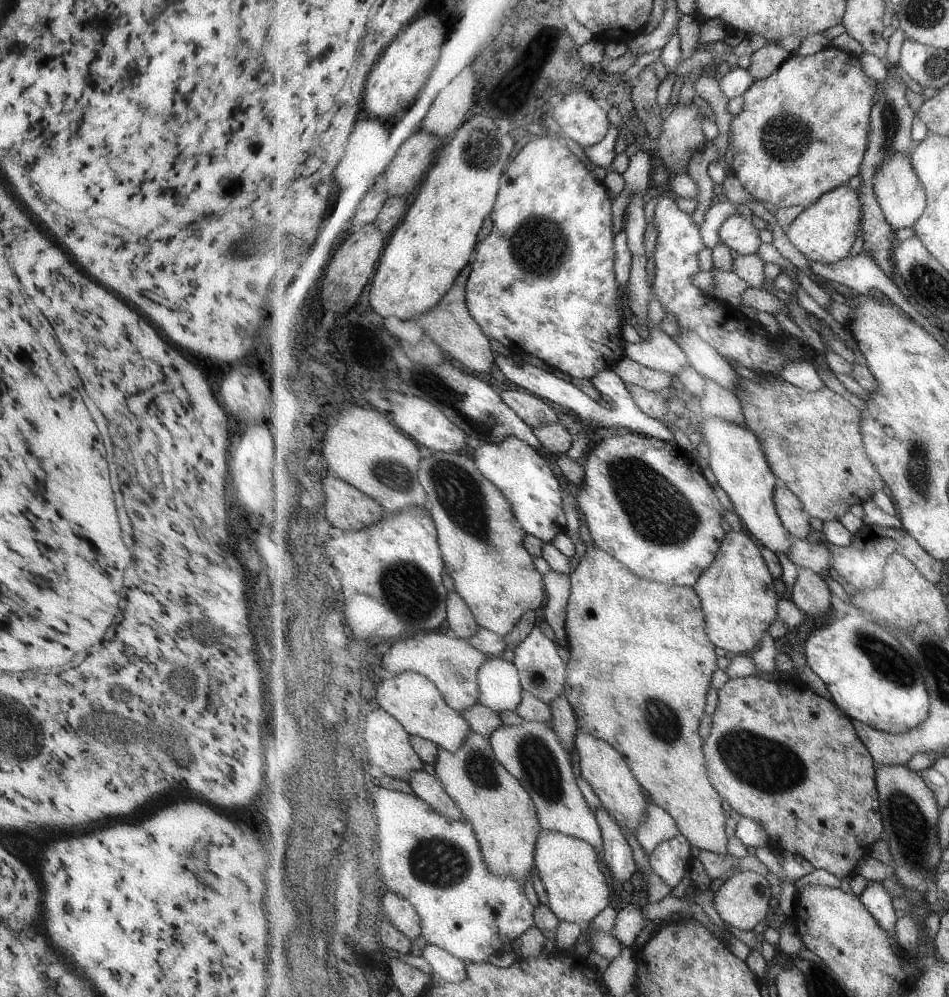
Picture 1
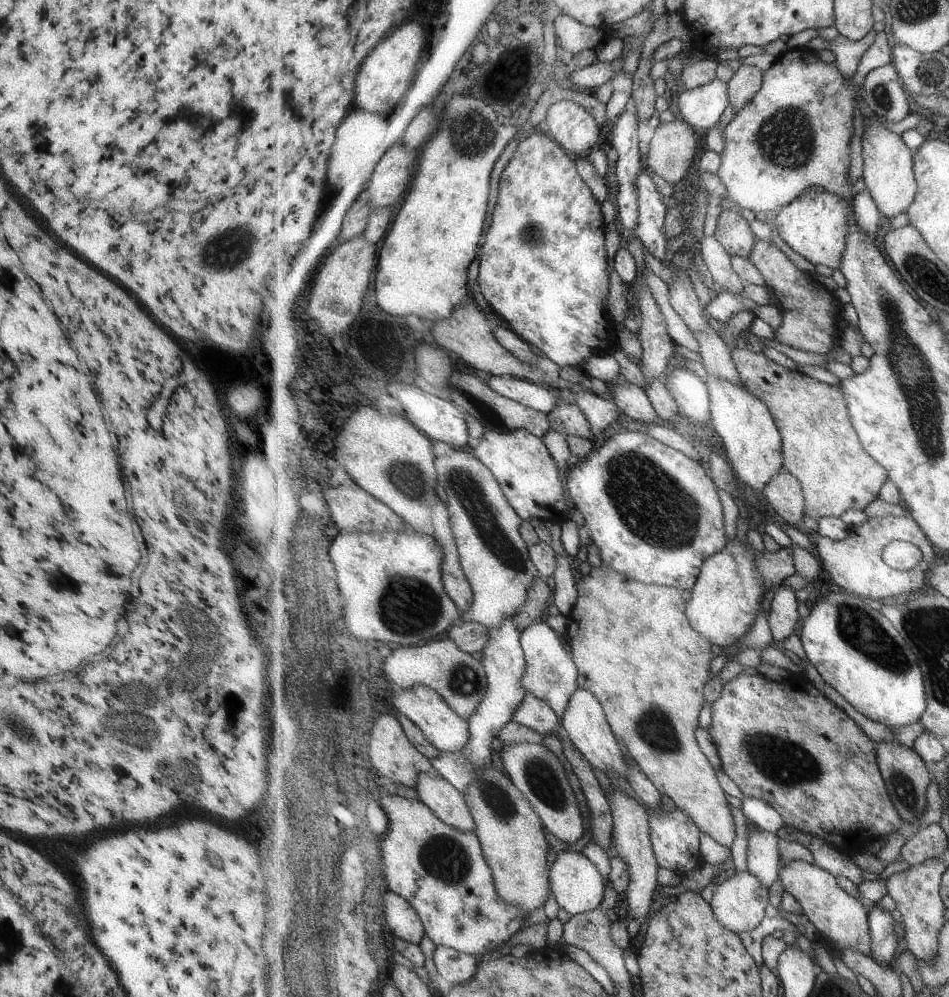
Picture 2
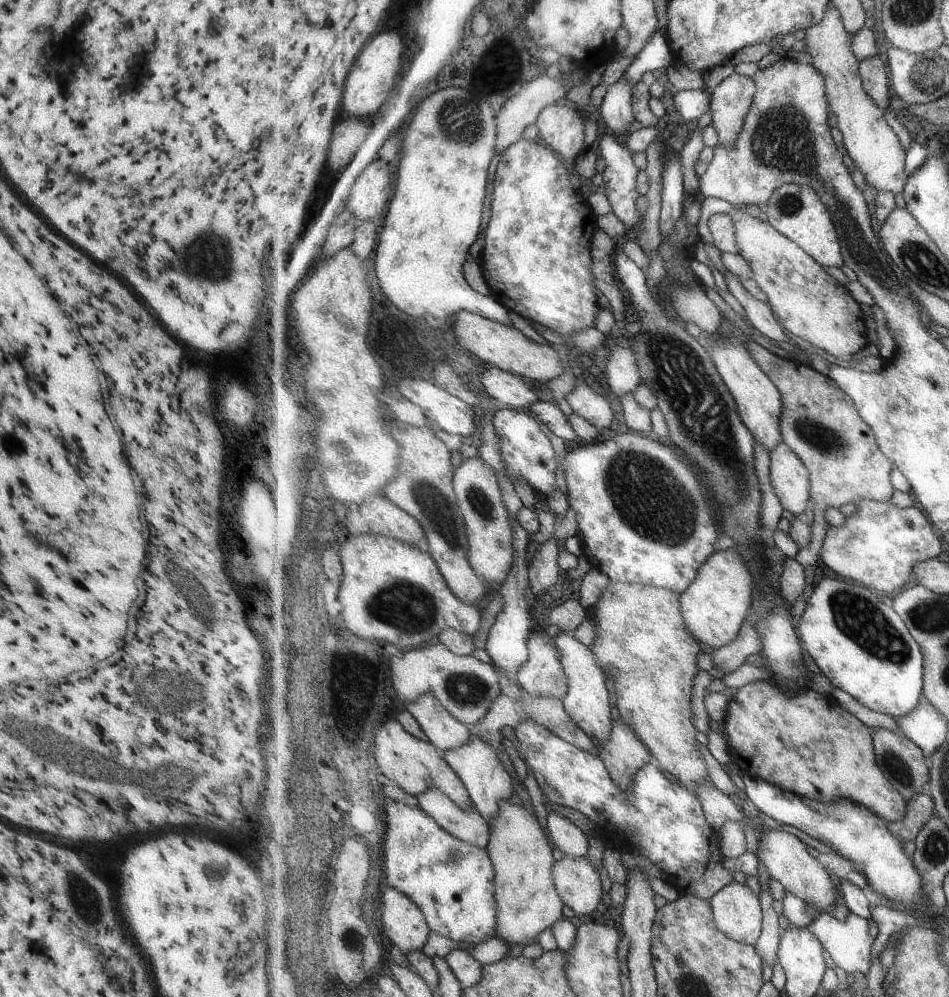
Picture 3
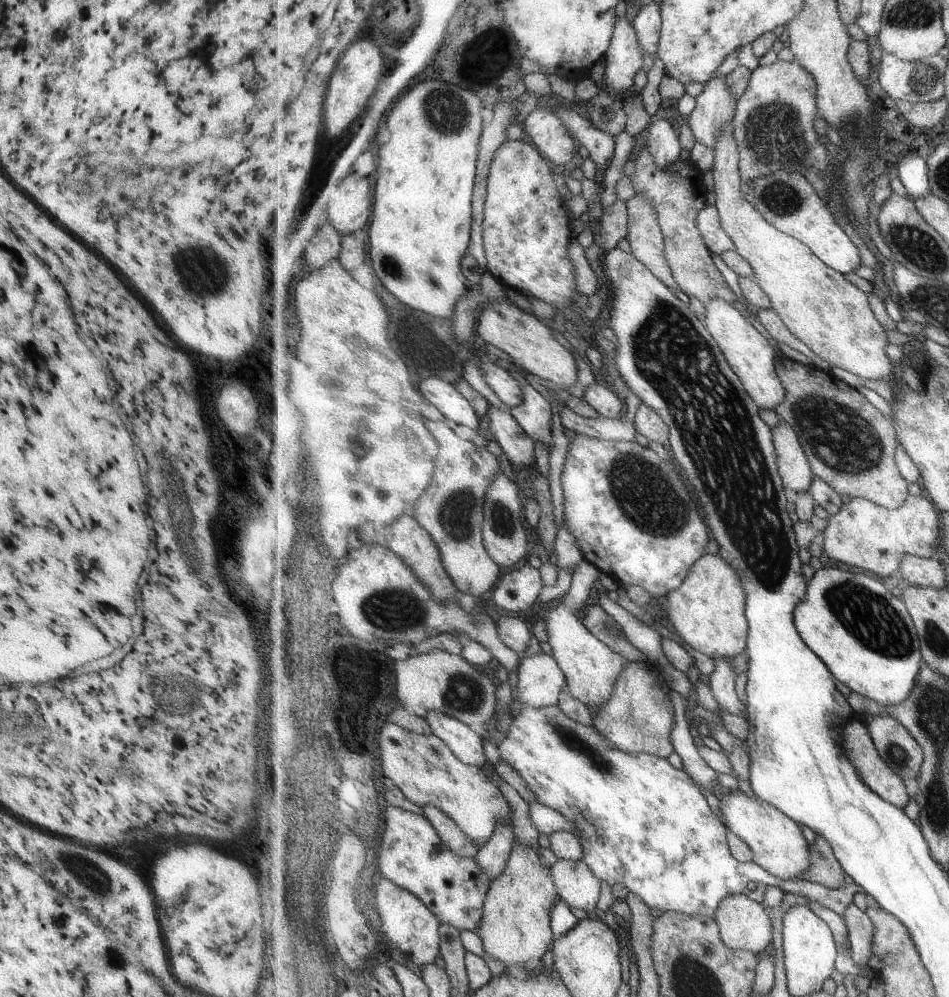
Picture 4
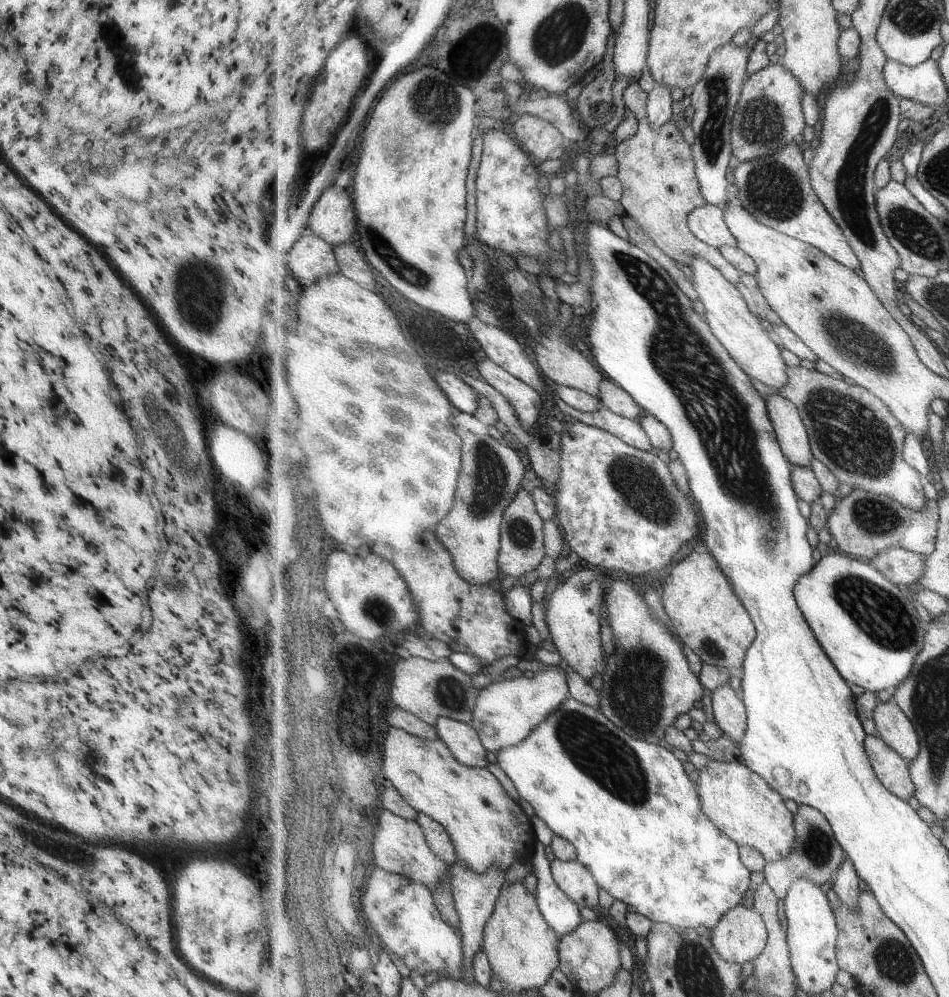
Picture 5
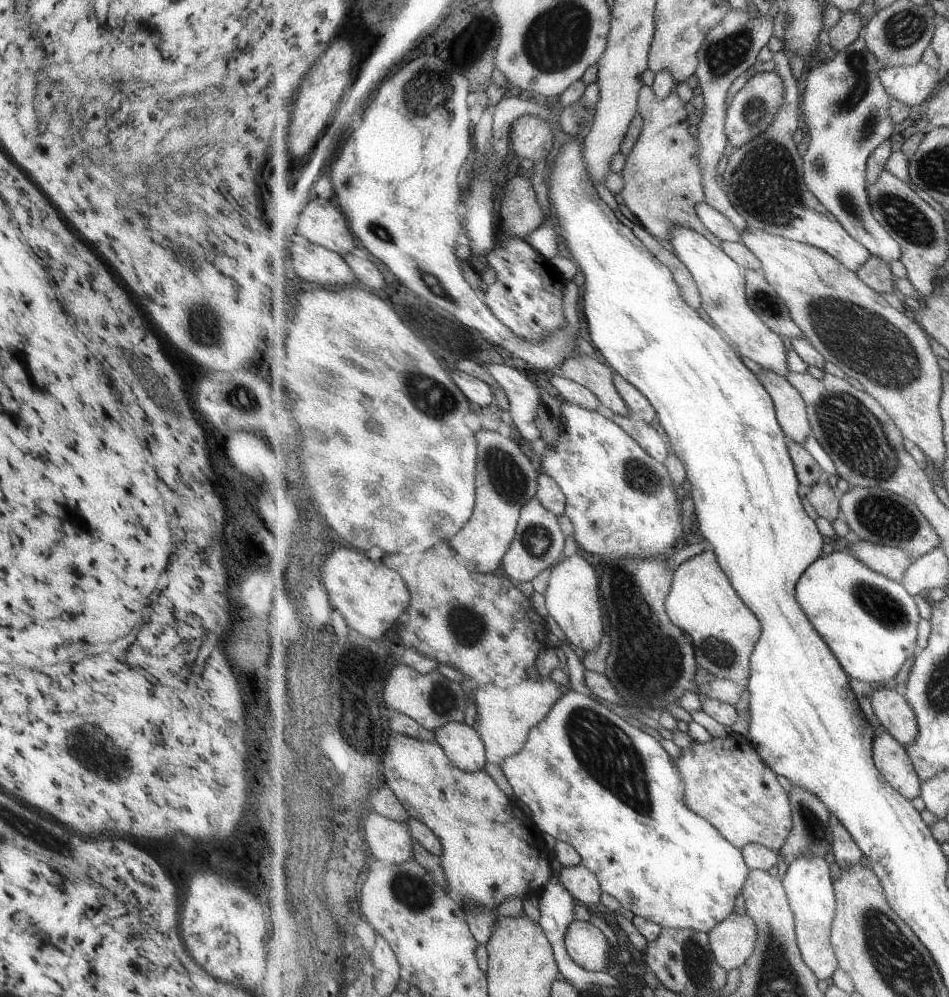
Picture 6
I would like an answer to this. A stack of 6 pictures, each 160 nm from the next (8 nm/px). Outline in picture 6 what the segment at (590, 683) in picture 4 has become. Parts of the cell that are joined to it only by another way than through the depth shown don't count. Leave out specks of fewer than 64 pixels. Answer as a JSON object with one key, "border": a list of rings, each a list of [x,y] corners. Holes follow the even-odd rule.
{"border":[[[575,553],[562,559],[561,564],[553,568],[549,588],[545,594],[545,604],[549,614],[567,635],[570,645],[580,655],[594,651],[598,647],[605,632],[599,578],[595,568],[581,554]]]}

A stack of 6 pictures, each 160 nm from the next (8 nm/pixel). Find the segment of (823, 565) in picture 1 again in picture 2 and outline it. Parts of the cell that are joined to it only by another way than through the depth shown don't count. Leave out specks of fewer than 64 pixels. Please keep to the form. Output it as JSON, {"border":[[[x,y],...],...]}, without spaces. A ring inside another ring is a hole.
{"border":[[[791,546],[784,547],[776,553],[767,551],[766,554],[761,554],[759,550],[754,550],[752,547],[751,550],[755,553],[755,560],[764,576],[765,593],[771,586],[779,588],[787,577],[798,572]]]}

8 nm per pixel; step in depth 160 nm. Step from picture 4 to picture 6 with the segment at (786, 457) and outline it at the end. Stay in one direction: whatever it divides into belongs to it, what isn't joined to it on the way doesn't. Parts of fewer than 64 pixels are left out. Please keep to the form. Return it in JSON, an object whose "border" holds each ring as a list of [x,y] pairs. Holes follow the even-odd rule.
{"border":[[[762,370],[759,377],[773,397],[778,420],[788,438],[804,446],[813,427],[802,392],[799,392],[787,377],[782,377],[772,370]]]}

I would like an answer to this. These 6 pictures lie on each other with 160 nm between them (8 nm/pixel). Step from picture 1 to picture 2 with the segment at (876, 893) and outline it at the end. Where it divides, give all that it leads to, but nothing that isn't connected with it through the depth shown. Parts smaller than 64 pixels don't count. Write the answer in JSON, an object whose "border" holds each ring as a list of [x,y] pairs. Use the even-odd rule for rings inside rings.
{"border":[[[875,903],[870,910],[870,927],[872,928],[871,958],[881,966],[892,966],[898,954],[900,937],[895,932],[895,918],[891,911],[884,910]]]}

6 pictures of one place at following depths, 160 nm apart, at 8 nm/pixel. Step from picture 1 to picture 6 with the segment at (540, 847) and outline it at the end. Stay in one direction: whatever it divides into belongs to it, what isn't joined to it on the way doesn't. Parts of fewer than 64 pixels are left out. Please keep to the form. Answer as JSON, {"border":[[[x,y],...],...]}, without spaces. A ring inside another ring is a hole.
{"border":[[[583,863],[572,867],[562,867],[560,879],[568,891],[593,909],[601,902],[602,886],[596,873],[590,871]]]}

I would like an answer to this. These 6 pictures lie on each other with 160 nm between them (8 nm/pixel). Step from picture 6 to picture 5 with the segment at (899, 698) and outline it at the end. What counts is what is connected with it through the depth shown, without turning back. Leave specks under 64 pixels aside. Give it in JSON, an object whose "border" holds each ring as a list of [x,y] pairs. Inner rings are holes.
{"border":[[[895,700],[878,702],[873,713],[879,735],[911,763],[920,752],[920,737],[917,726]]]}

